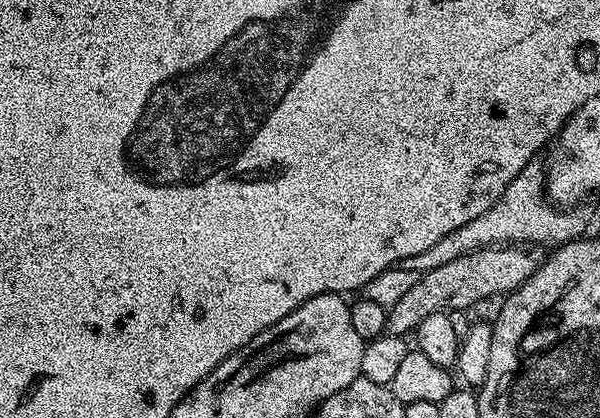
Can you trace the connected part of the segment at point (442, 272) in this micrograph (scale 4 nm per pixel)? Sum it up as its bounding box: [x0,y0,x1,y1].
[386,245,545,337]

